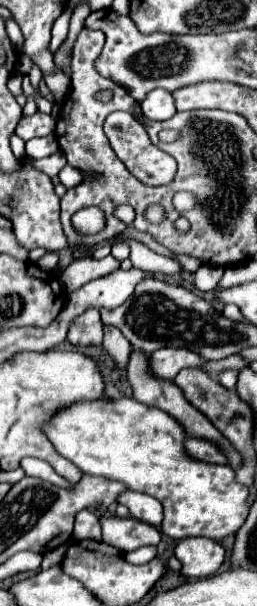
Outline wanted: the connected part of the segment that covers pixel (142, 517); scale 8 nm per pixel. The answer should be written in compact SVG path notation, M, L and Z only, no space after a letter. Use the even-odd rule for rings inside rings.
M124 491L118 499L118 503L126 505L130 509L130 515L138 521L150 523L150 525L160 525L163 519L163 507L160 501L145 493L138 491Z

